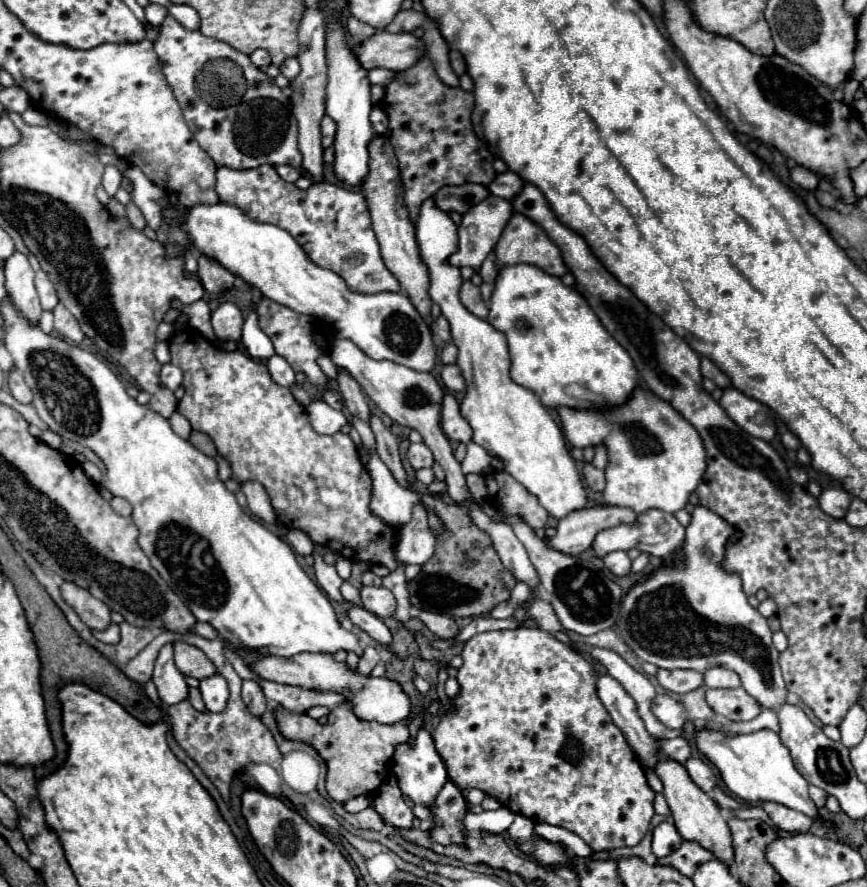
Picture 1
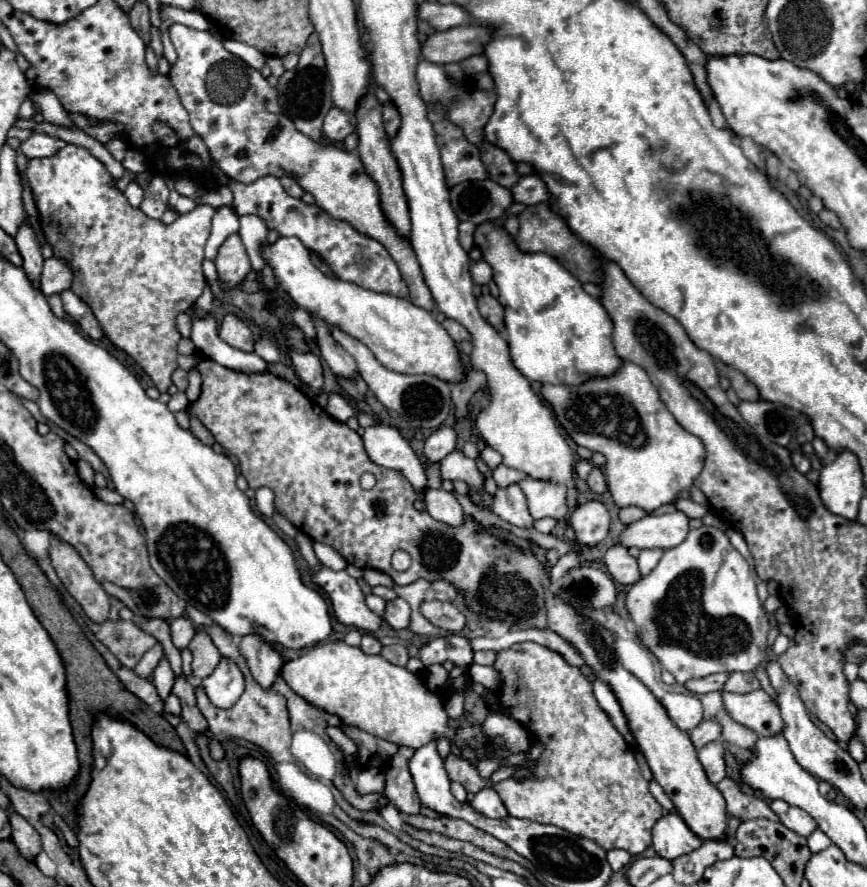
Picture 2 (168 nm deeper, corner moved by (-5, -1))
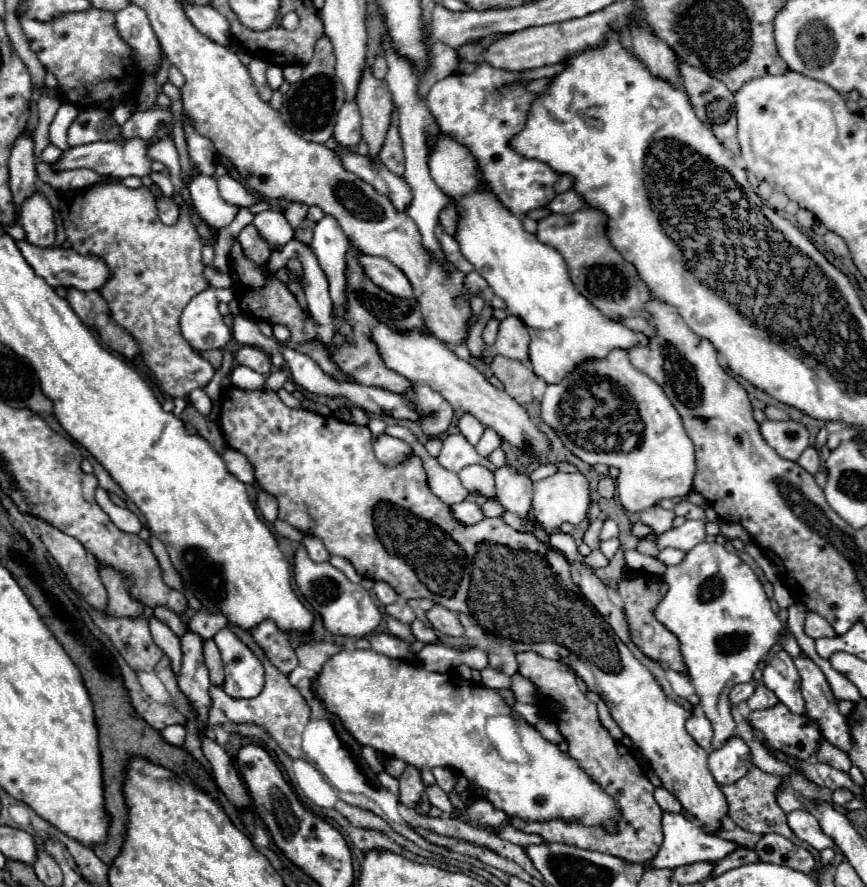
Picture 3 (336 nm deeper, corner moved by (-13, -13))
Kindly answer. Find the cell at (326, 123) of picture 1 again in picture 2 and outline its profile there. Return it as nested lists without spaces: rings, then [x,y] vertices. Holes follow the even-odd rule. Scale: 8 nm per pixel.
[[[332,108],[324,118],[324,138],[330,142],[342,142],[348,134],[354,132],[348,116],[340,108]]]

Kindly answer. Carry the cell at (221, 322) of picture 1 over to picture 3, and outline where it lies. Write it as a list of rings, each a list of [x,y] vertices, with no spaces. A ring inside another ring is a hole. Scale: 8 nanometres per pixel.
[[[242,346],[238,352],[236,352],[236,362],[242,364],[242,366],[248,366],[264,376],[270,376],[272,374],[272,362],[270,362],[270,356],[264,354],[260,348],[254,348],[254,346]]]

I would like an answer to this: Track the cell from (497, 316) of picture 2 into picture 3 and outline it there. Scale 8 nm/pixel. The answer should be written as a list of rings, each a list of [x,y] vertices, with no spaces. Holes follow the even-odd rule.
[[[508,316],[504,322],[500,322],[498,338],[494,344],[498,354],[518,362],[528,362],[528,344],[530,344],[528,328],[520,318]]]

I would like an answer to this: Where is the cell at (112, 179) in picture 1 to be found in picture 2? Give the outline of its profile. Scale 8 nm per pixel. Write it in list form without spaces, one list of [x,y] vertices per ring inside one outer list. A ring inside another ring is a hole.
[[[120,138],[108,140],[108,142],[106,142],[106,148],[108,148],[108,152],[110,152],[118,162],[122,162],[122,158],[124,158],[124,154],[126,154],[126,150],[128,150],[128,146],[126,146]]]

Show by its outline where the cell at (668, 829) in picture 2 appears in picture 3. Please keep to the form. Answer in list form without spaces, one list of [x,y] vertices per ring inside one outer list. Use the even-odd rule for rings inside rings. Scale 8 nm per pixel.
[[[664,812],[662,830],[664,830],[662,848],[654,856],[652,866],[650,866],[650,862],[644,864],[646,870],[650,870],[650,868],[670,868],[672,870],[672,868],[678,868],[678,866],[684,866],[684,864],[694,864],[694,862],[716,862],[716,860],[726,858],[728,854],[732,854],[738,848],[736,842],[728,842],[728,840],[724,840],[716,834],[706,832],[702,826],[692,824],[684,814]]]

